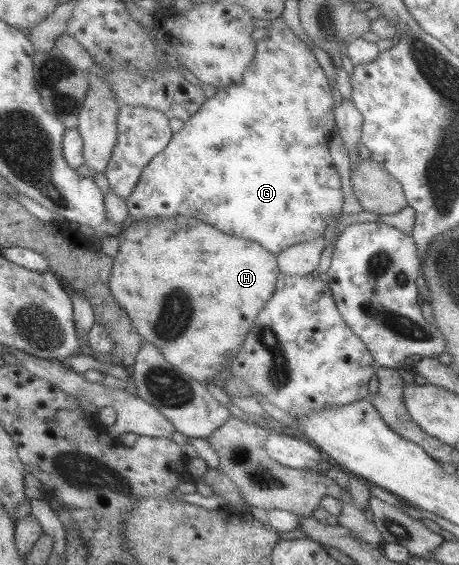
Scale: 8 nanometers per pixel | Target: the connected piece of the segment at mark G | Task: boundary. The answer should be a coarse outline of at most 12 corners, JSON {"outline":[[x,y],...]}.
{"outline":[[281,17],[124,199],[277,255],[341,214],[331,89]]}

